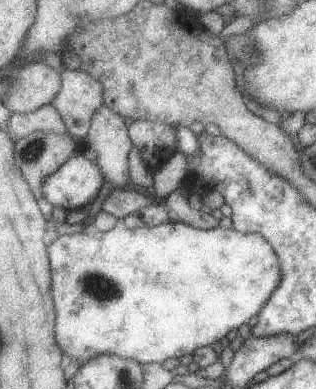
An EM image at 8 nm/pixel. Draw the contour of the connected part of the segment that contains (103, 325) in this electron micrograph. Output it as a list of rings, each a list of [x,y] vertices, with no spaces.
[[[174,218],[163,224],[136,229],[126,227],[122,220],[109,231],[90,230],[74,235],[60,235],[49,245],[49,258],[52,259],[53,302],[57,309],[57,342],[61,342],[61,350],[67,357],[86,363],[99,355],[115,355],[140,363],[162,363],[169,358],[179,358],[185,354],[193,354],[198,348],[208,347],[215,342],[225,343],[231,330],[237,330],[248,323],[252,316],[257,316],[265,303],[271,298],[281,282],[281,265],[269,242],[257,233],[242,233],[235,229],[215,227],[214,229],[198,229]]]

